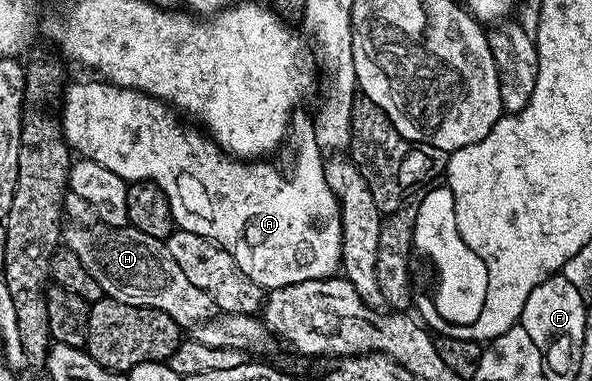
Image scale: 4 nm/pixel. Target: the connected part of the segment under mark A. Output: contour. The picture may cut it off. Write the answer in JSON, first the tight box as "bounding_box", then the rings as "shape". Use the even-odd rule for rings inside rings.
{"bounding_box":[61,80,343,292],"shape":[[[106,80],[94,81],[87,83],[75,82],[72,86],[70,83],[61,94],[61,99],[63,98],[63,115],[61,115],[63,136],[67,140],[67,145],[71,147],[76,155],[92,158],[94,162],[101,164],[101,168],[109,168],[109,172],[117,172],[117,176],[121,176],[123,181],[128,184],[133,182],[152,182],[160,186],[169,200],[169,208],[171,209],[171,215],[175,218],[176,227],[193,232],[211,242],[216,242],[220,248],[233,256],[233,260],[237,260],[237,268],[241,268],[241,272],[245,272],[245,276],[249,276],[249,280],[253,280],[257,285],[262,286],[264,291],[270,292],[289,284],[301,284],[305,280],[329,278],[340,269],[343,260],[343,217],[339,211],[339,202],[335,198],[335,193],[331,191],[327,183],[324,155],[311,136],[305,136],[305,138],[300,140],[299,151],[295,154],[295,167],[291,170],[291,178],[286,178],[281,171],[274,170],[271,166],[266,166],[266,161],[243,161],[234,156],[228,156],[224,151],[220,150],[215,141],[209,140],[206,133],[200,132],[198,129],[195,129],[196,131],[186,130],[175,119],[177,117],[176,111],[168,103],[158,98],[150,98],[139,90],[132,90],[123,86],[112,86]]]}

